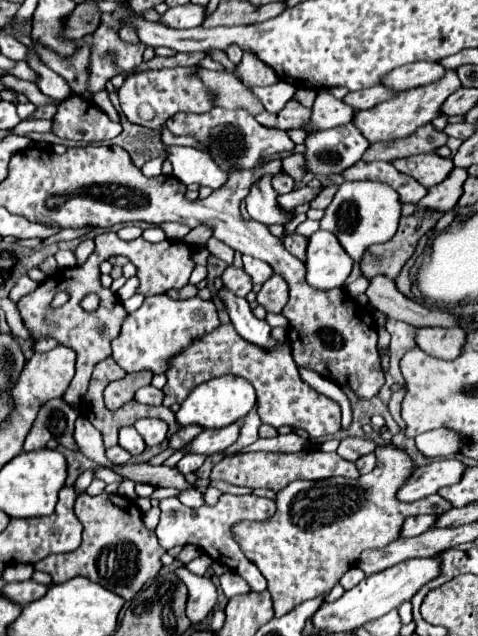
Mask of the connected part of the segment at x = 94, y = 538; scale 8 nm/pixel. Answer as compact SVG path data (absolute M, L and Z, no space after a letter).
M102 492L100 496L80 494L74 512L84 526L80 548L66 554L50 554L48 558L34 564L34 568L48 572L54 584L74 576L88 576L92 582L116 592L124 600L132 600L144 588L144 584L158 574L162 568L160 556L166 552L158 544L156 534L144 526L140 508L130 498Z

